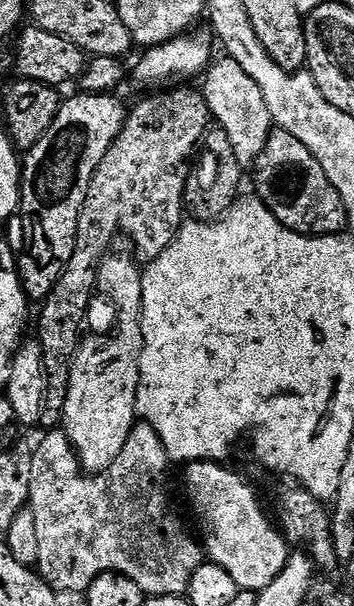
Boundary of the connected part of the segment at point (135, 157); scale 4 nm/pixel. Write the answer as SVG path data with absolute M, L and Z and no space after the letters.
M169 87L142 96L145 98L128 110L125 126L115 143L111 143L107 155L103 155L103 163L99 163L91 187L87 187L87 199L83 199L83 211L79 211L71 263L67 263L51 295L39 305L41 314L37 317L35 340L41 344L45 372L49 375L49 390L40 423L42 430L53 431L62 424L69 372L83 340L81 324L97 293L97 272L114 248L117 232L122 229L137 244L136 256L148 263L163 255L181 230L187 213L185 179L191 172L191 162L199 146L211 129L204 92L197 90L196 93L189 88L193 87Z

